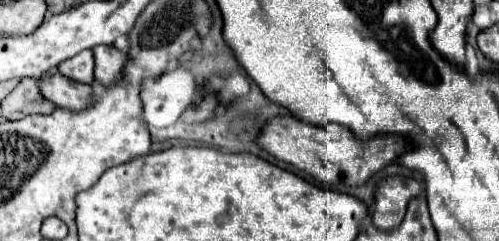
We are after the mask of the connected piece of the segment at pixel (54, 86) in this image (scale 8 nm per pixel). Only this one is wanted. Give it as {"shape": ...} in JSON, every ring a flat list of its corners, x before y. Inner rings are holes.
{"shape":[[53,72,51,78,43,80,41,92,55,106,67,108,71,112,85,110,85,108,89,108,93,104,93,88,89,84,73,82,73,80,65,78,59,72]]}

